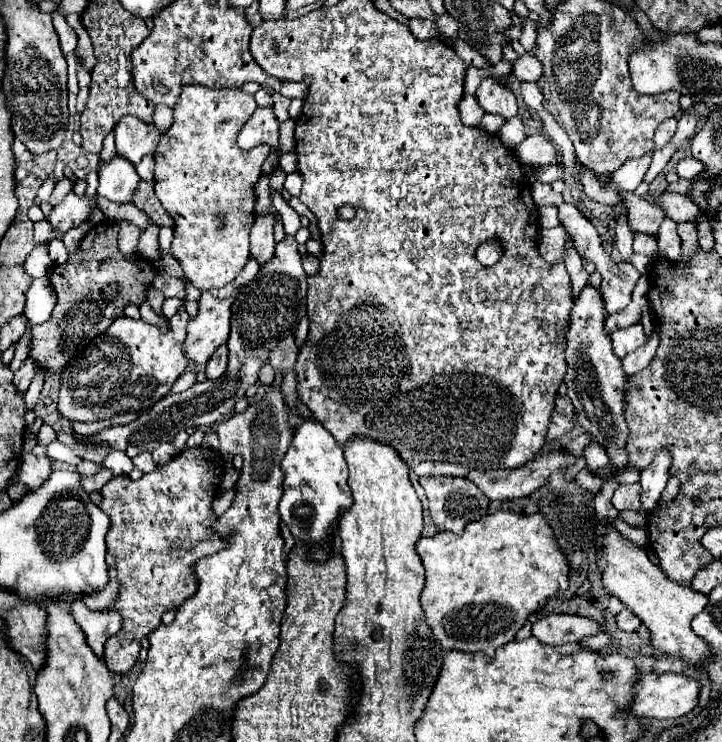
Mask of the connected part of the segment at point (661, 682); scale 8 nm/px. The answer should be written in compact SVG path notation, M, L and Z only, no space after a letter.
M652 672L652 674L644 674L636 684L634 702L630 710L638 718L680 718L698 706L698 696L700 696L698 680L692 680L684 674L674 674L674 672L668 672L668 674Z

